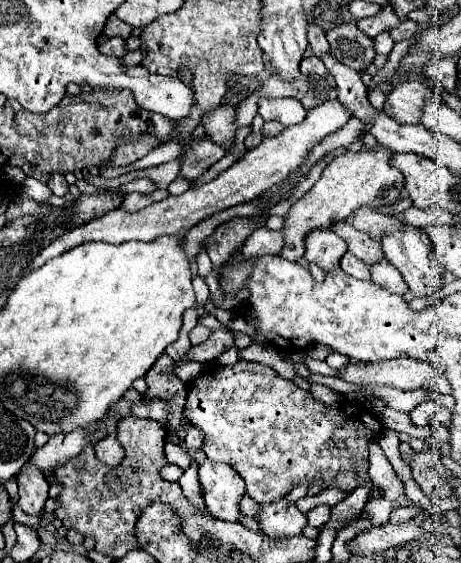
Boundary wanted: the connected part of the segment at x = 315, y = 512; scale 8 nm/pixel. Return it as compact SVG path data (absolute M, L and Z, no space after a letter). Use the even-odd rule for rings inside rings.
M316 506L308 514L308 524L314 528L322 528L330 520L330 508L328 506Z

